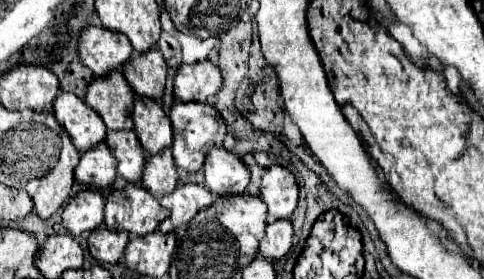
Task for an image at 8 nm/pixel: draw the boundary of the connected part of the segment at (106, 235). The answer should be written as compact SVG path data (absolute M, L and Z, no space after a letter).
M100 226L90 232L88 248L90 248L90 254L100 262L118 262L124 254L128 238L130 234L124 234L124 230L114 232L114 230L108 230L106 226Z

